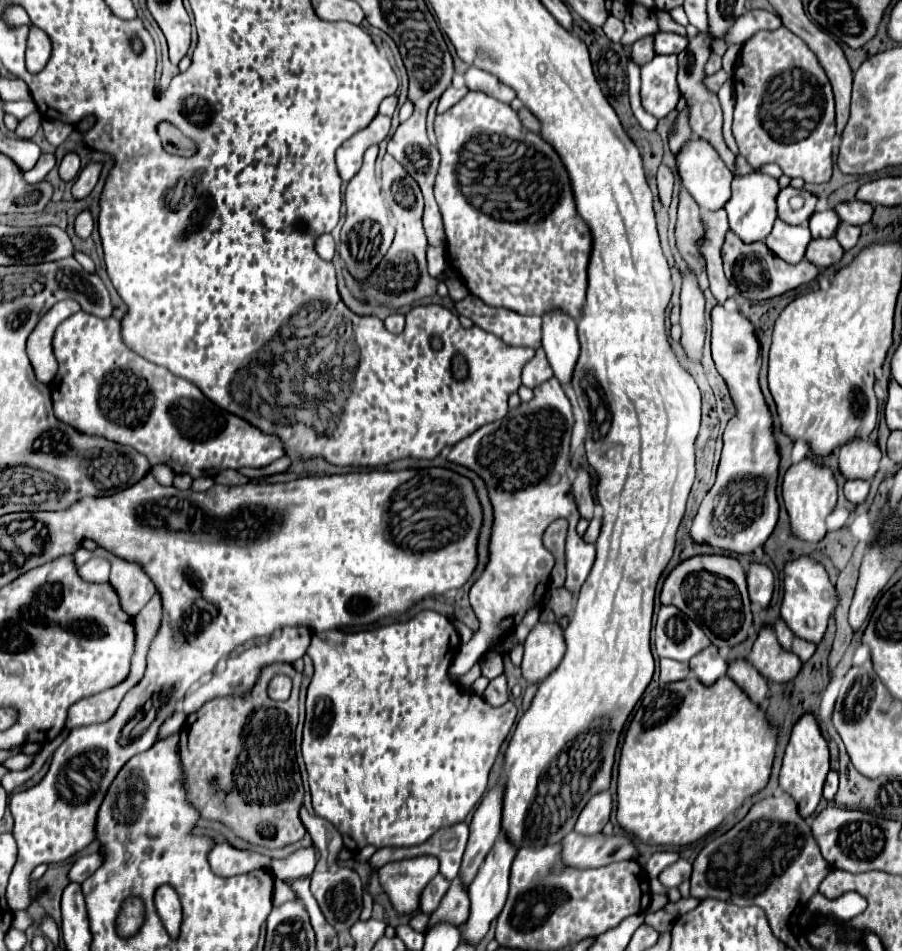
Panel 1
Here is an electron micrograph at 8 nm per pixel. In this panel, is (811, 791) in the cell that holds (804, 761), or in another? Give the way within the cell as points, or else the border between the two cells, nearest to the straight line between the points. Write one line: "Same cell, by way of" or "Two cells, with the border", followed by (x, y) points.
Same cell, by way of (813, 779), (809, 788)

